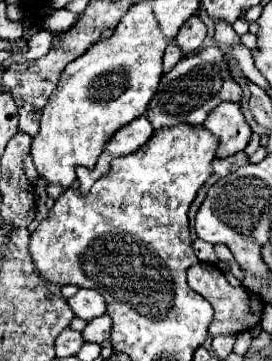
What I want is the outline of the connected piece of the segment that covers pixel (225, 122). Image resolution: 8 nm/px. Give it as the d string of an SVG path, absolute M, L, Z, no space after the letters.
M223 102L219 104L205 120L203 124L213 136L219 138L219 146L215 156L217 158L227 158L233 156L241 150L245 150L245 146L249 144L251 138L251 128L245 122L239 104L231 104L231 102Z

